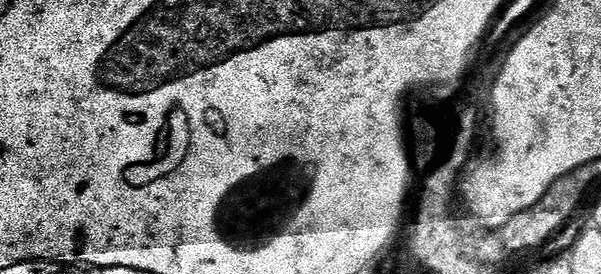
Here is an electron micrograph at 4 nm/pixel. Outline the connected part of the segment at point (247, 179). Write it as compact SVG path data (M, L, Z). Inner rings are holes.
M292 155L285 159L276 159L272 167L260 167L253 175L244 175L240 183L232 183L224 195L220 195L220 203L214 205L216 220L213 229L218 229L225 239L232 242L234 249L253 251L261 246L262 241L276 235L284 229L285 222L291 218L298 206L302 191L296 188L296 172L304 174L303 182L310 184L314 173L310 165L297 166Z

